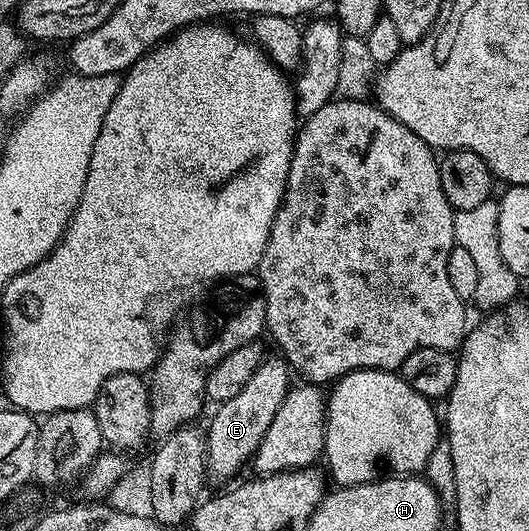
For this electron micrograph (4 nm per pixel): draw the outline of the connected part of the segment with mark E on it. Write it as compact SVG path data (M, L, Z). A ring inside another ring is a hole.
M264 357L263 363L249 376L243 390L233 396L233 400L218 403L211 423L205 426L207 441L206 473L219 482L227 482L243 465L254 459L261 440L265 440L265 432L269 432L269 424L273 424L273 416L281 409L281 400L285 400L287 391L293 385L289 367L282 357Z

